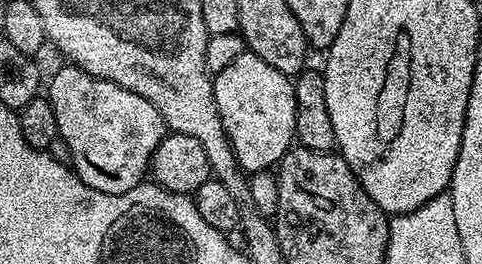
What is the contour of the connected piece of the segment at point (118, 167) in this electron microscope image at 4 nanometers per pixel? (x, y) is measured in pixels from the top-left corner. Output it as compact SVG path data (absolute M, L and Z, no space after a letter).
M64 63L49 81L47 78L46 96L50 107L54 107L58 136L66 143L66 147L70 147L71 168L80 176L82 183L94 187L94 191L122 195L145 180L154 151L166 135L164 120L162 115L158 115L154 103L146 103L142 95L134 95L134 91L126 91L126 87L118 87L118 83L98 79L71 63Z

